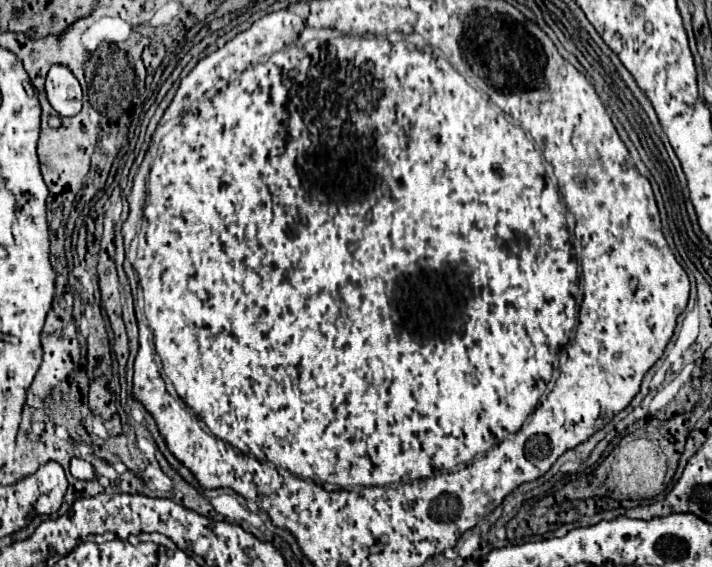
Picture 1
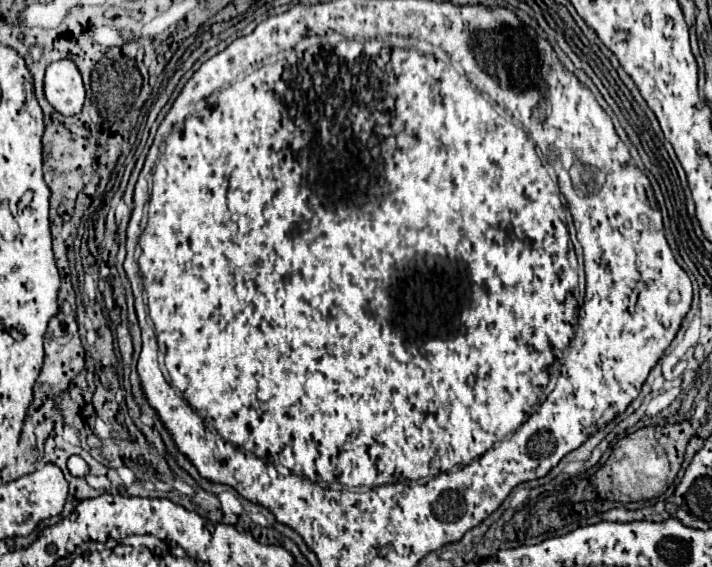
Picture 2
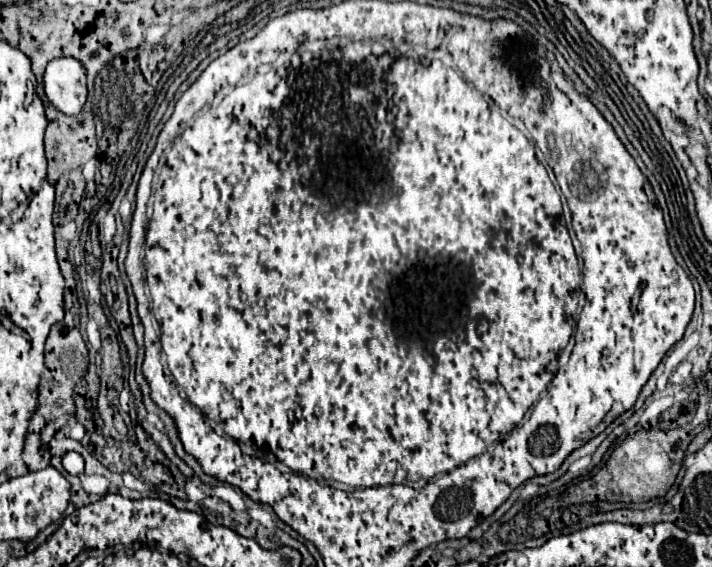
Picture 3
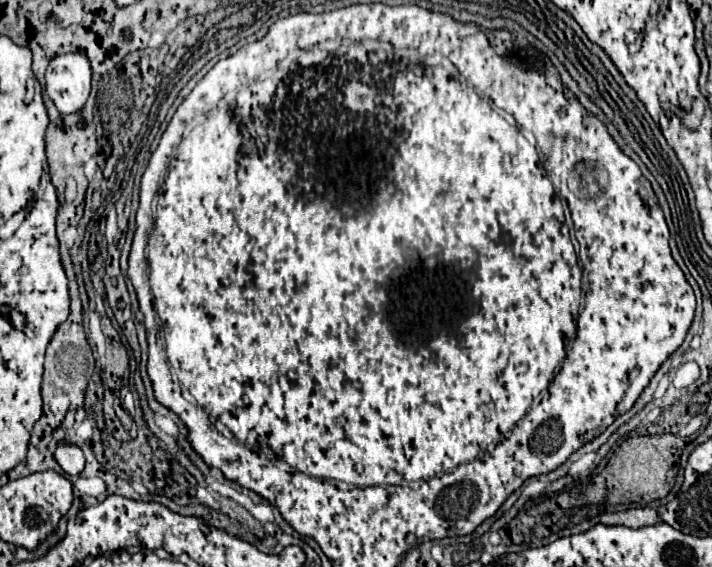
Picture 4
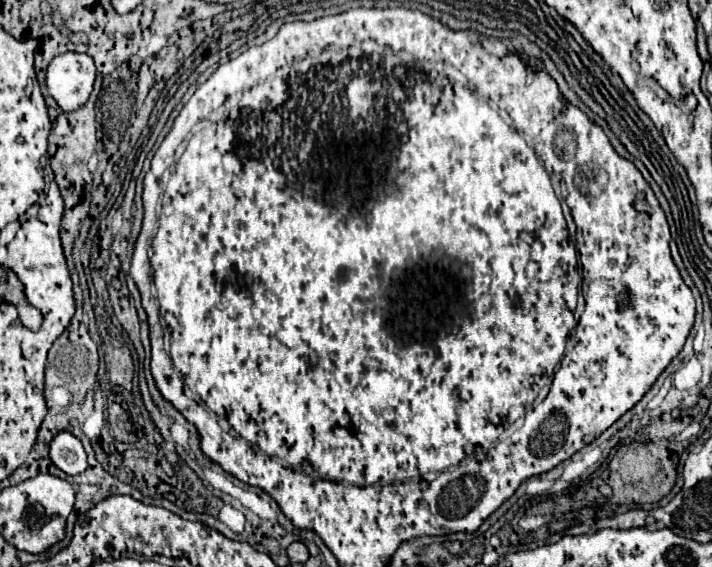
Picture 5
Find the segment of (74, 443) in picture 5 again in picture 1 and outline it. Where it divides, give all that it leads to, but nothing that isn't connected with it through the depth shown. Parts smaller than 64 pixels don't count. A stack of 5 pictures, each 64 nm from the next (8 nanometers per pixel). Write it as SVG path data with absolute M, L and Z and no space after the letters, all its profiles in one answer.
M72 458L70 460L70 472L78 480L92 480L94 478L92 464L86 462L86 460L82 460L82 458Z

